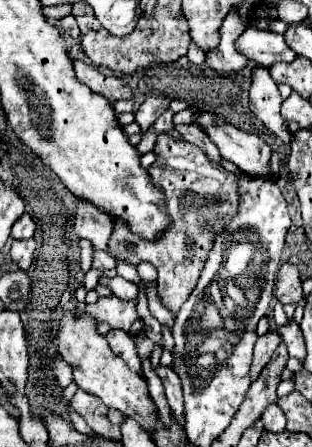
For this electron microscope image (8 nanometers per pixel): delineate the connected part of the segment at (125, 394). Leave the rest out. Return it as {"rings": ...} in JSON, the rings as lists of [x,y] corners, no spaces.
{"rings":[[[62,313],[60,323],[58,323],[58,353],[60,357],[72,365],[74,369],[74,379],[78,389],[96,395],[104,401],[106,407],[118,409],[126,417],[134,417],[140,421],[140,425],[146,431],[152,431],[156,425],[156,409],[154,403],[148,395],[146,381],[128,369],[128,365],[112,353],[108,341],[104,335],[98,333],[94,317],[86,315],[74,315],[74,313]]]}

